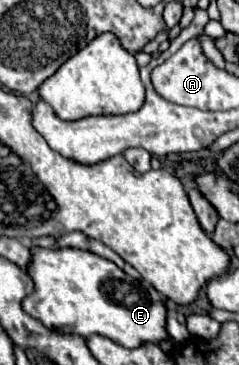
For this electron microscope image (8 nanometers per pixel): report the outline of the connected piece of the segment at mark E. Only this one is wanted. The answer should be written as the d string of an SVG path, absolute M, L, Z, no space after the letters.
M32 246L30 254L32 262L26 266L26 272L34 280L34 292L24 298L22 308L48 330L56 328L82 338L100 334L126 348L168 338L162 296L152 286L124 274L114 262L76 248Z

